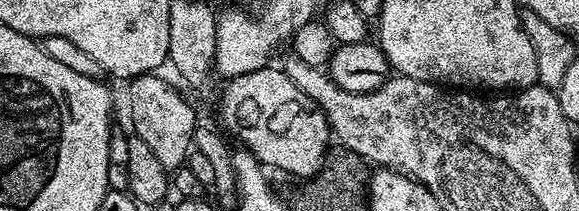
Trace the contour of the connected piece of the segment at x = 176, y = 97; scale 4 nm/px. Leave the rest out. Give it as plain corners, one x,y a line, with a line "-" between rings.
157,73
142,74
139,78
129,79
130,86
130,122
134,125
132,131
133,137
144,140
148,144
148,148
152,148
152,152
156,152
156,160
160,160
160,164
164,164
164,168
168,172
177,172
187,165
188,155
192,150
194,141
194,130
200,126
200,120
194,115
194,110
190,107
190,102
173,86
170,82
158,78

